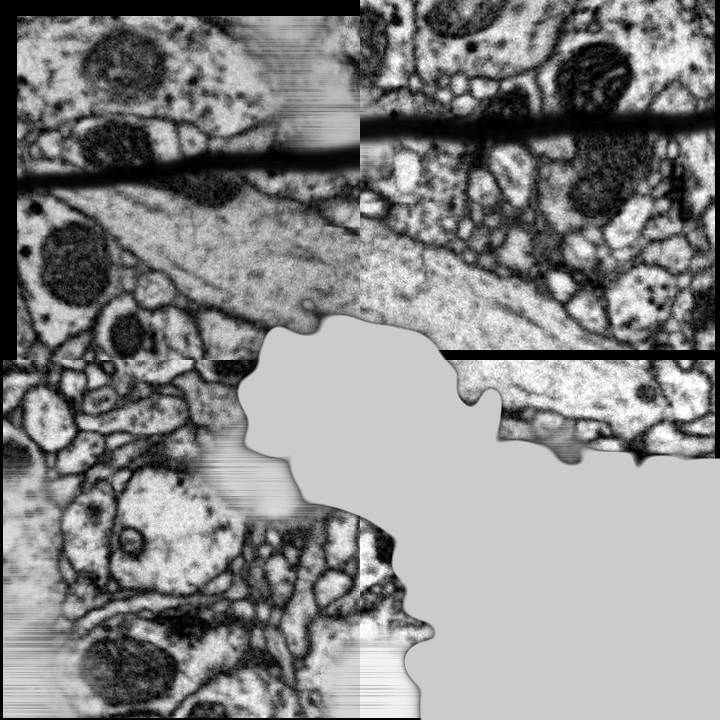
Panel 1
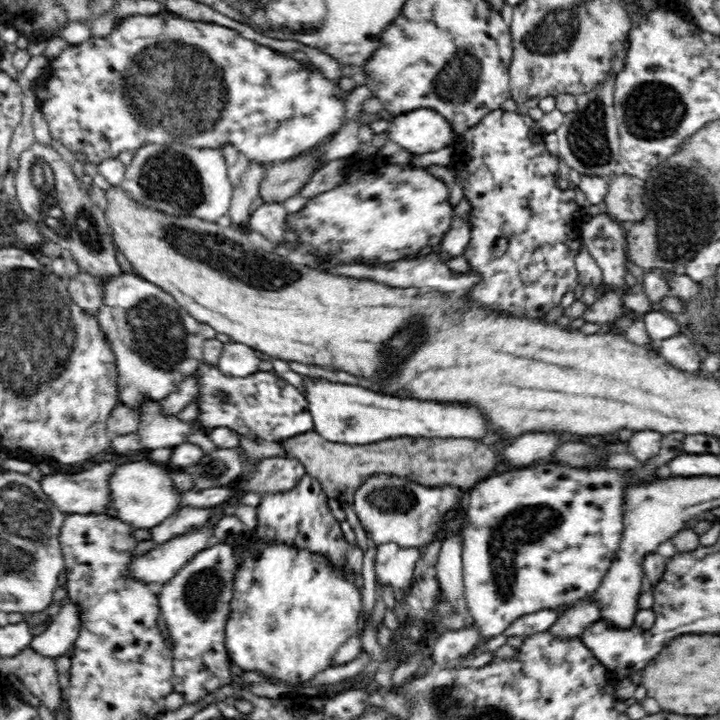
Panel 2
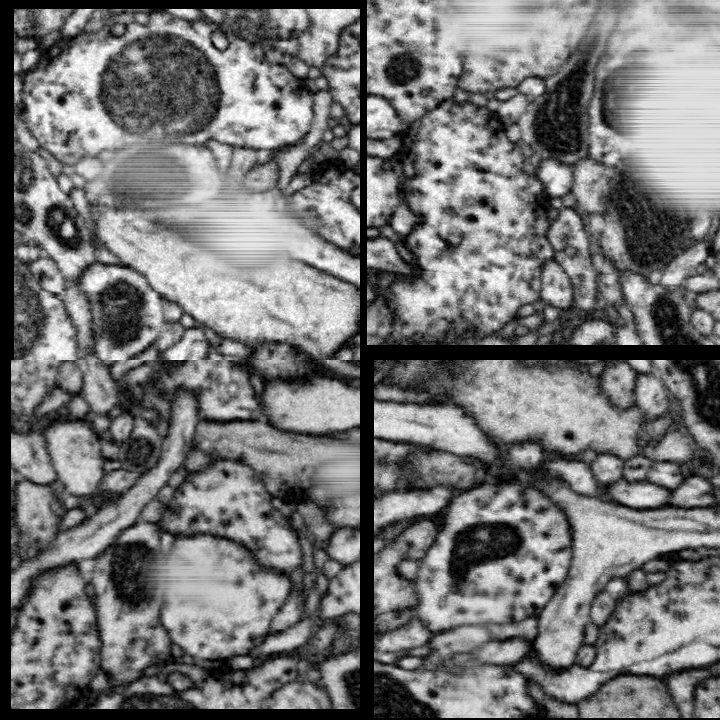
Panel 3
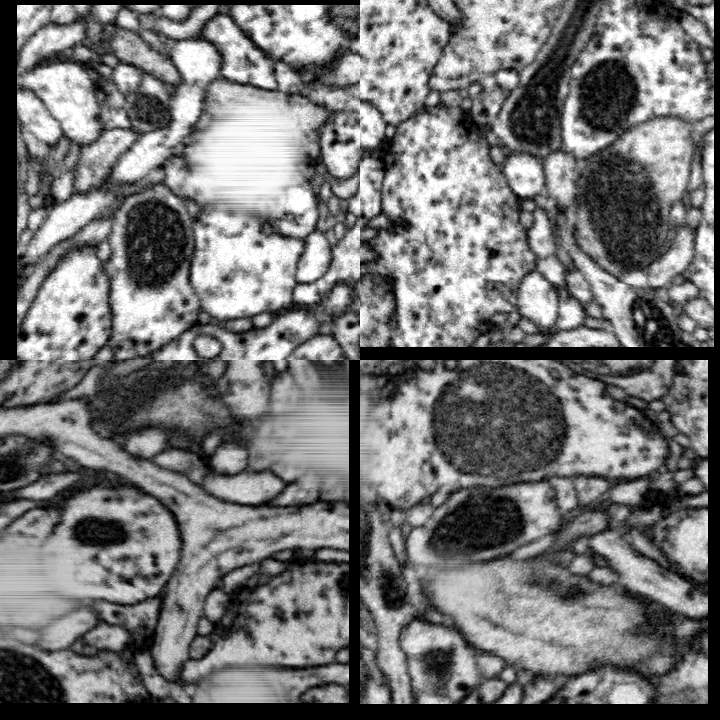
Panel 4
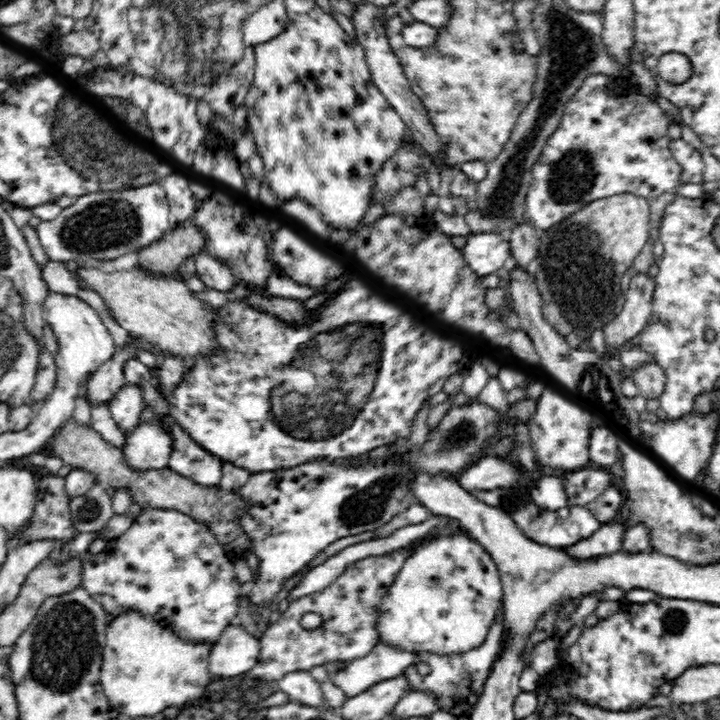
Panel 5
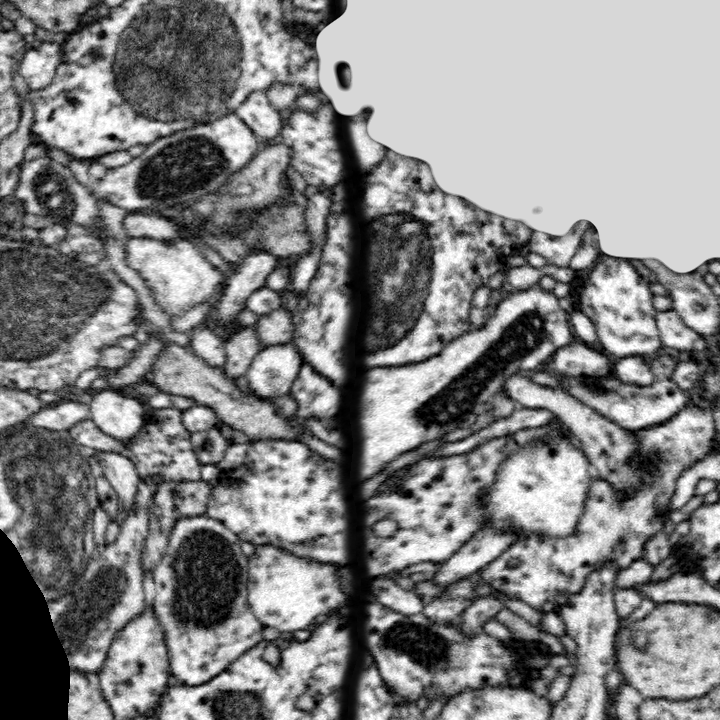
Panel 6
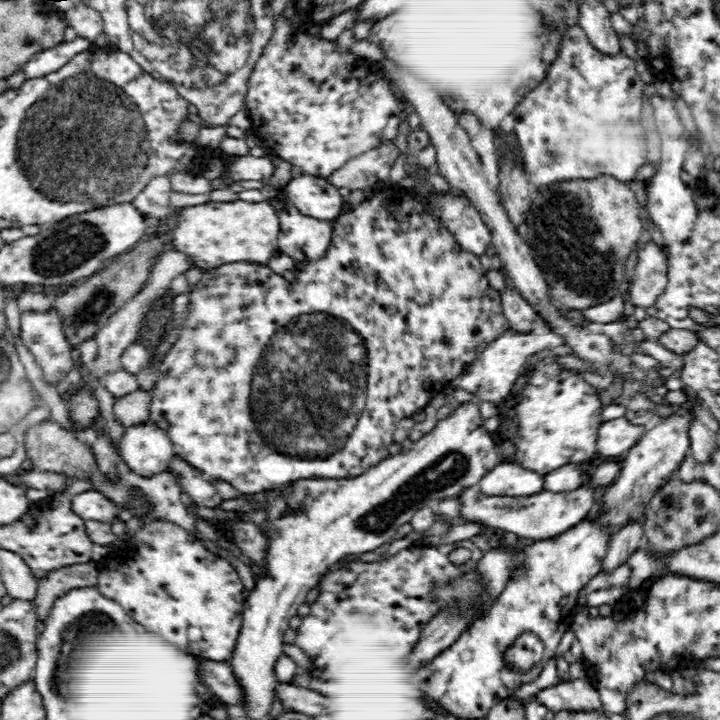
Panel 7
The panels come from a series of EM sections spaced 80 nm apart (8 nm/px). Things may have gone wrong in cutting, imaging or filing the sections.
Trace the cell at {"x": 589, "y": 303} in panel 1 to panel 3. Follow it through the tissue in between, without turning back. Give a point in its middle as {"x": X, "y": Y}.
{"x": 651, "y": 393}

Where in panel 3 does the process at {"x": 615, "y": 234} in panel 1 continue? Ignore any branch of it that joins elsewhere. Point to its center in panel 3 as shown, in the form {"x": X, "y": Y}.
{"x": 685, "y": 266}

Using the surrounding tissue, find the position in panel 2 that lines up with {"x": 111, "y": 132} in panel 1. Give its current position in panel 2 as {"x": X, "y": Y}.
{"x": 167, "y": 154}

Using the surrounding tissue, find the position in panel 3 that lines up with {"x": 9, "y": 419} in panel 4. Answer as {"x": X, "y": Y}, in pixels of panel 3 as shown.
{"x": 402, "y": 419}

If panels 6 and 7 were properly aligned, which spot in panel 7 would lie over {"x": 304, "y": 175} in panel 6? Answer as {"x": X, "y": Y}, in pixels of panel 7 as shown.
{"x": 184, "y": 260}

